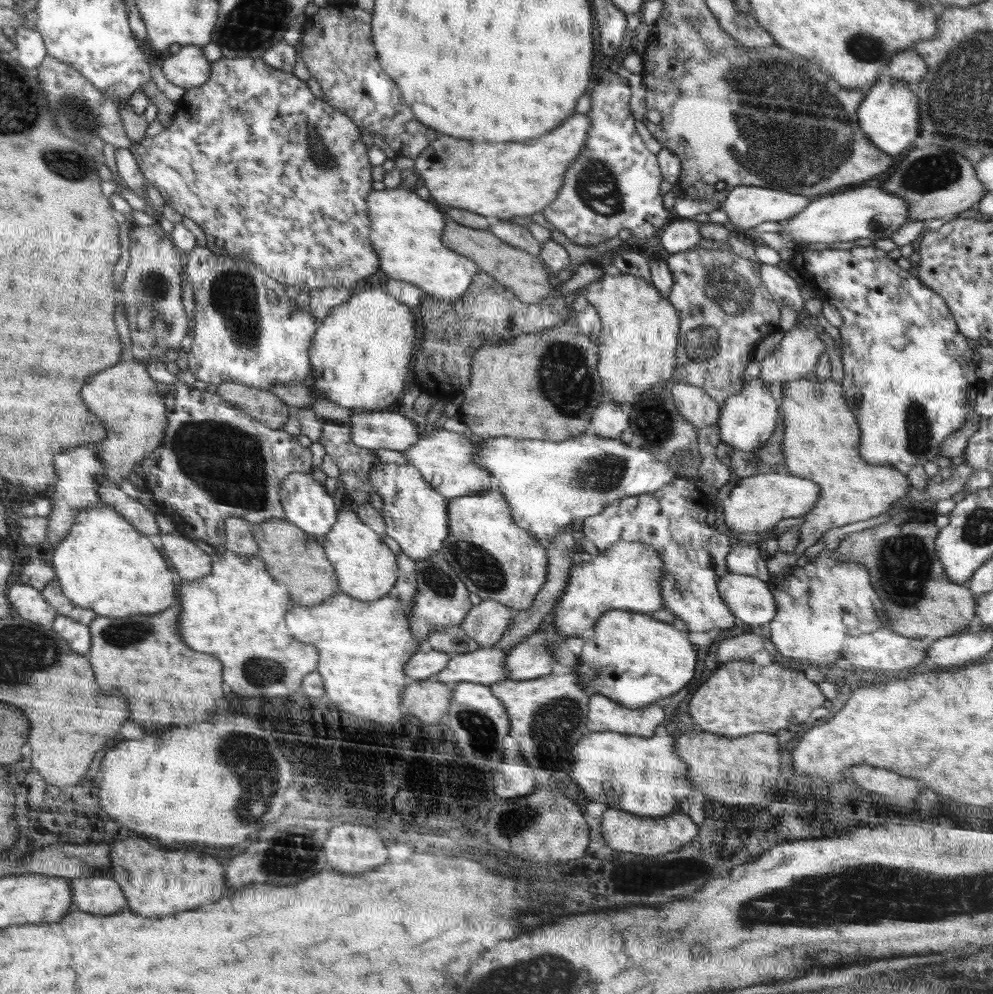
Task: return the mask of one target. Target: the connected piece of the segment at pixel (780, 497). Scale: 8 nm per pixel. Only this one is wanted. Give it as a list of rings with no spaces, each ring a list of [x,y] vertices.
[[[772,471],[757,473],[736,482],[731,493],[720,503],[719,525],[742,534],[771,531],[784,518],[804,516],[819,498],[819,486],[807,478]]]

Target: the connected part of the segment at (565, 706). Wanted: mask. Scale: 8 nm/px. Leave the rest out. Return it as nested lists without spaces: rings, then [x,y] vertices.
[[[572,672],[564,675],[546,675],[530,680],[506,680],[490,685],[491,690],[506,707],[507,714],[510,715],[511,728],[510,736],[516,740],[519,746],[517,754],[524,756],[524,761],[536,770],[554,770],[563,775],[571,768],[573,762],[572,747],[586,735],[586,721],[588,714],[589,696],[576,680],[576,675]]]

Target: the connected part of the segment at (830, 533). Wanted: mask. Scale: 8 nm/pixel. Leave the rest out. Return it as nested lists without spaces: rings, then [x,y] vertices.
[[[882,513],[868,520],[860,520],[860,522],[853,522],[850,524],[845,524],[844,526],[830,528],[830,530],[827,530],[822,535],[816,544],[809,546],[806,551],[804,551],[804,554],[808,557],[808,559],[812,559],[815,556],[818,556],[824,549],[835,550],[838,548],[844,536],[850,533],[860,532],[865,529],[872,528],[876,525],[885,523],[890,519],[891,516],[889,514]]]

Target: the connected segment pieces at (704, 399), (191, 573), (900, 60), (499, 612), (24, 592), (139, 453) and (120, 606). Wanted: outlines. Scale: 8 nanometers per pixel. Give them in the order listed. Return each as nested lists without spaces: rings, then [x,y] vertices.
[[[686,382],[674,383],[672,398],[678,412],[698,430],[718,423],[721,408],[701,388]]]
[[[177,532],[160,533],[157,538],[175,569],[179,570],[181,580],[195,581],[207,578],[208,574],[211,574],[214,558],[204,553],[194,540]]]
[[[912,48],[895,54],[884,69],[895,80],[913,84],[916,83],[914,80],[920,80],[928,72],[924,59]]]
[[[481,601],[471,608],[459,627],[481,647],[490,647],[511,629],[512,621],[511,607],[496,601]]]
[[[13,584],[8,598],[18,616],[42,625],[51,625],[59,615],[54,606],[47,602],[40,590],[27,584]]]
[[[129,359],[104,370],[104,374],[96,374],[96,378],[92,378],[92,382],[88,382],[84,386],[84,402],[86,402],[88,410],[95,414],[103,422],[103,426],[107,428],[107,438],[95,444],[94,449],[98,452],[99,460],[106,468],[106,474],[114,480],[123,479],[128,468],[142,462],[146,456],[150,456],[163,444],[169,421],[167,408],[164,408],[164,398],[158,394],[156,382],[148,372],[145,362]]]
[[[94,506],[78,514],[70,532],[54,548],[51,565],[56,580],[72,604],[93,610],[100,616],[124,618],[132,614],[156,614],[170,608],[174,602],[174,572],[168,568],[168,562],[146,536],[112,507]]]

